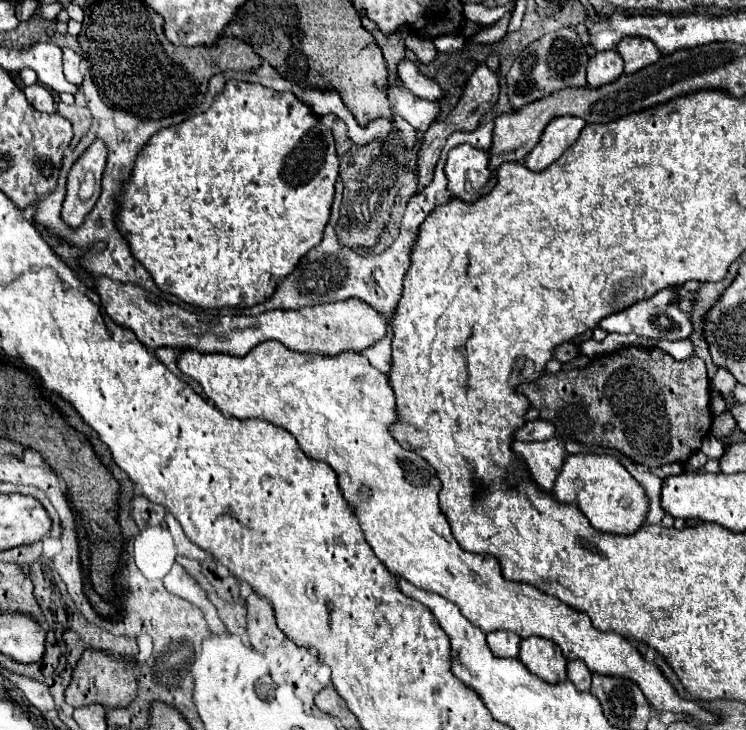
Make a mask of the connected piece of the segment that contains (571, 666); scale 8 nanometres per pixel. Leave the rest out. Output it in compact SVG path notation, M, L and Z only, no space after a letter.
M570 660L568 662L568 680L582 692L590 690L590 678L592 672L586 668L586 664L582 660Z

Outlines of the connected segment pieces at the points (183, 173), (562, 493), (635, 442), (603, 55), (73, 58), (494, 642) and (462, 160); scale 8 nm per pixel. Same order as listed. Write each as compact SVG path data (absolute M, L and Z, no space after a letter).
M228 80L224 92L214 98L212 106L206 112L190 116L178 126L160 130L156 136L152 136L152 142L146 144L144 152L136 158L136 168L120 196L122 206L118 212L118 228L128 240L132 254L148 268L156 286L162 292L170 292L180 300L200 308L222 308L222 306L252 308L262 300L268 300L276 290L276 286L296 268L298 260L322 242L324 228L330 220L330 208L334 202L338 176L340 176L340 160L336 154L334 134L320 122L320 116L316 116L310 106L300 102L292 92L276 92L264 88L262 84Z
M570 454L552 492L560 502L576 504L600 532L632 536L644 526L648 516L650 500L644 486L610 454Z
M622 348L618 352L600 356L582 370L562 370L558 374L540 376L540 380L522 384L518 388L540 410L540 418L556 426L556 436L564 440L576 440L582 444L598 444L620 450L628 458L648 468L686 462L698 448L702 438L710 432L712 412L708 394L708 374L702 358L692 356L688 360L674 360L660 348Z
M616 50L596 52L586 68L586 80L590 88L598 88L618 80L624 72L624 62Z
M62 48L64 52L64 74L72 84L82 84L82 72L80 72L80 56L70 50L70 48Z
M490 632L486 634L488 646L494 656L498 658L516 658L518 656L518 642L520 638L512 632Z
M468 144L456 146L446 160L448 192L462 200L476 200L494 184L494 172L488 170L488 152Z

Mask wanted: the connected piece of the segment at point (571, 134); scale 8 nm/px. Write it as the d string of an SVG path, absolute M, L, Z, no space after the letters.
M558 116L542 132L536 148L526 156L524 164L530 170L544 170L556 162L580 136L586 122L578 116Z

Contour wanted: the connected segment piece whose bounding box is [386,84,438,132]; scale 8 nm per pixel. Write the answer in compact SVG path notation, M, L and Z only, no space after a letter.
M396 84L386 88L386 96L388 96L392 112L406 118L420 132L426 132L438 116L438 104L436 102L422 100L422 98L414 96L412 92L408 92L406 88L400 88Z

